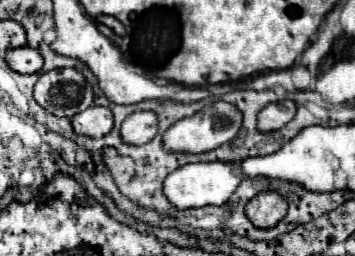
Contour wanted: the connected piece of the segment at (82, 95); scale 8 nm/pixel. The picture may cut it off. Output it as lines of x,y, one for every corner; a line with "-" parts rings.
74,68
44,72
34,86
34,100
54,116
72,118
94,102
94,94
84,76

